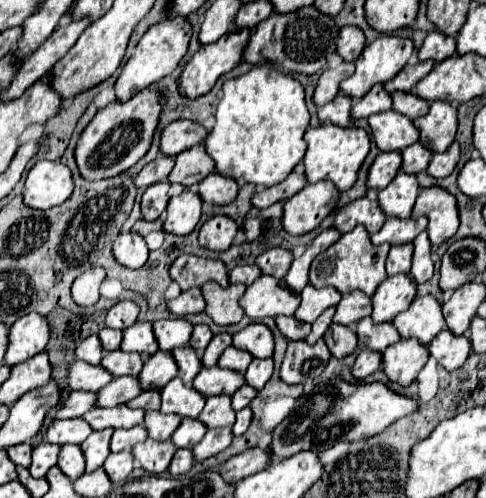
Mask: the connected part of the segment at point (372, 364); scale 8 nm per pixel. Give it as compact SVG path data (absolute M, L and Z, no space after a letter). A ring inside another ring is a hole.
M361 351L351 367L351 375L355 381L363 381L367 375L371 375L373 371L379 369L379 357L381 353L367 353L367 351Z

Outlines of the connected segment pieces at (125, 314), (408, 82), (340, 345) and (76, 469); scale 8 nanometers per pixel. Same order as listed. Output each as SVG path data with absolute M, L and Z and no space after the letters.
M119 301L109 309L109 315L105 319L105 327L109 329L127 329L137 321L139 305L133 301Z
M423 61L423 63L415 63L415 65L405 65L391 81L387 81L383 87L387 93L393 91L403 91L403 93L411 93L417 85L417 81L421 81L431 69L433 69L433 61Z
M333 323L325 333L325 343L327 343L331 355L341 359L341 357L347 357L355 351L357 337L349 327L341 327L341 325Z
M61 445L57 467L59 467L71 481L75 481L77 477L81 477L81 475L85 473L85 461L83 461L83 453L81 453L79 445Z

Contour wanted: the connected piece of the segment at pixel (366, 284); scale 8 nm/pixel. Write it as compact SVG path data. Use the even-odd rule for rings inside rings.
M357 225L353 231L341 235L337 243L333 243L329 249L325 249L313 259L309 271L309 285L313 285L315 289L335 287L341 295L351 293L355 289L371 295L375 293L379 283L387 279L387 271L385 271L387 253L389 253L389 245L379 245L379 247L371 245L369 233L363 229L363 225Z

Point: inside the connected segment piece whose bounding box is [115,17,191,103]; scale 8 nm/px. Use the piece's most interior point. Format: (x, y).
(165, 44)

